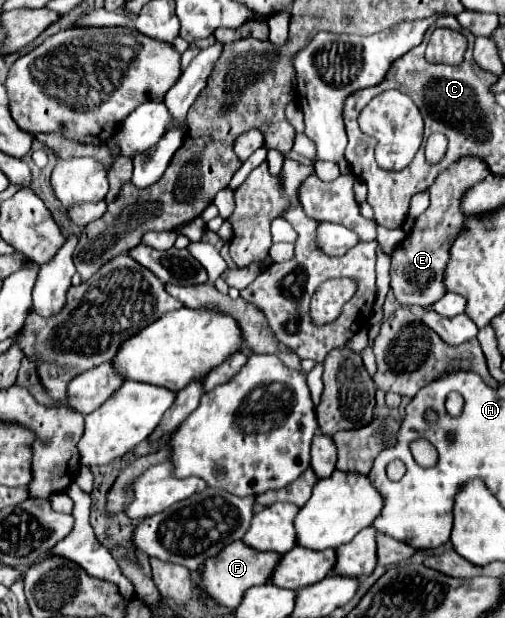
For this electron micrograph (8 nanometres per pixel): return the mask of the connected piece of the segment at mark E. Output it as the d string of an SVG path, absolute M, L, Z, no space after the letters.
M465 156L441 172L431 186L431 206L427 212L415 218L415 228L399 242L391 254L391 290L401 306L431 306L445 296L445 266L449 262L449 248L453 240L465 228L465 214L461 210L461 198L469 188L483 182L489 168L475 156Z

